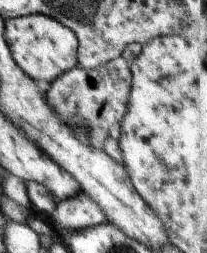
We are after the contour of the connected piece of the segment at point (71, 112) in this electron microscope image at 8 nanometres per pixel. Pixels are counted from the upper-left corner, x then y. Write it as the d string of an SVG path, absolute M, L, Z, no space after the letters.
M120 56L95 69L74 67L51 82L51 88L46 92L47 101L62 120L71 124L82 145L104 150L104 143L110 137L110 126L120 124L127 113L131 91L129 63Z

